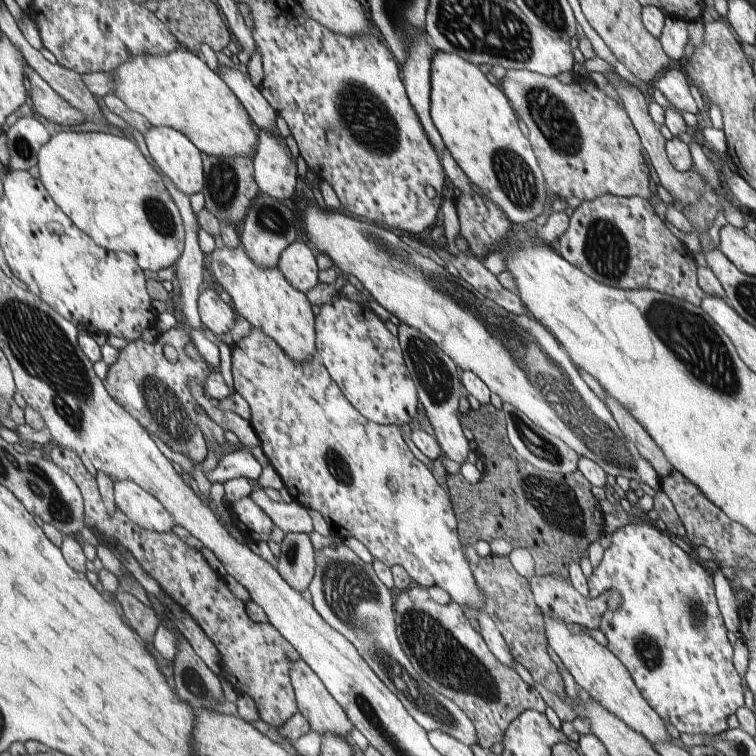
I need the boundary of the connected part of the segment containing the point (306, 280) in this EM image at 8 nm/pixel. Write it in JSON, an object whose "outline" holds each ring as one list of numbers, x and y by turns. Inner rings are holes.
{"outline":[[294,242,279,258,279,269,296,290,312,290,318,284,318,266,312,250,304,242]]}

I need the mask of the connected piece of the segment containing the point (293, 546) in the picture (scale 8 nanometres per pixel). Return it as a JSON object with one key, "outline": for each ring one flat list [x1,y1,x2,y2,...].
{"outline":[[285,533,278,571,296,591,307,595,315,575,315,549,306,533]]}

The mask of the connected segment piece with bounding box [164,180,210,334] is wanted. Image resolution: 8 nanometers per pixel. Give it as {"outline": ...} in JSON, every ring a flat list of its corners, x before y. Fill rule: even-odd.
{"outline":[[168,180,168,182,164,182,164,184,168,186,168,190,170,190,172,198,175,198,176,206,179,207,180,214,183,214,184,226,186,227,186,248,184,249,183,256,180,257,174,264,177,274,176,278,178,280,178,284,180,284,182,302,184,302,184,309,181,313,185,316,185,322,188,324,186,327,189,329,197,329,204,334,201,328,201,324,203,322,201,321,201,316,199,315,197,300,202,288,210,282,210,275,208,273,208,258,206,258,205,254,202,252,198,242,197,232,200,226,198,222,196,222,197,216,192,211,192,207,190,206,189,196,180,192,180,190,176,188,176,185,172,184,170,180]]}

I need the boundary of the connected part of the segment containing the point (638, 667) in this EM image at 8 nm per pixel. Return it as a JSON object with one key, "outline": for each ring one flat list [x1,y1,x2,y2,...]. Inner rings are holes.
{"outline":[[629,523,626,526,617,528,612,532,611,536,612,542,604,551,600,564,593,569,592,575,587,579,589,598,596,598,609,590,616,590,622,598,620,606,615,610,606,610,602,621,600,621,599,629,608,640,607,647,619,657,624,666,627,666,631,677,635,679,636,686,642,691,643,697,651,703,652,710,655,710,656,714,659,714,660,718,664,719,664,722,670,722,672,726,675,726,680,734,686,732,686,734,692,734,692,736,694,734,718,735,726,732,728,716,734,714,740,707,745,706,744,696,742,696,744,694,744,686,742,686,742,678,738,676,736,668,732,666,732,646,730,646,730,642,726,638,728,632,726,632,724,620,722,620,718,604,716,604,712,576,698,564,698,560,694,560,693,556,686,554,682,548,672,542,669,536,663,534,660,529,654,528,654,526]]}

